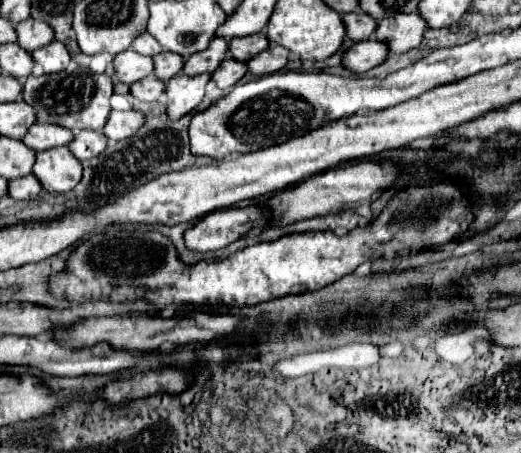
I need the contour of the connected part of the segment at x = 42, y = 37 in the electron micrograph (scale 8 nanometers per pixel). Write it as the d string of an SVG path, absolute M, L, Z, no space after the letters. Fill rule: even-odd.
M30 18L16 24L16 34L18 34L18 46L22 46L26 52L34 52L36 48L42 48L54 40L54 30L46 22Z

